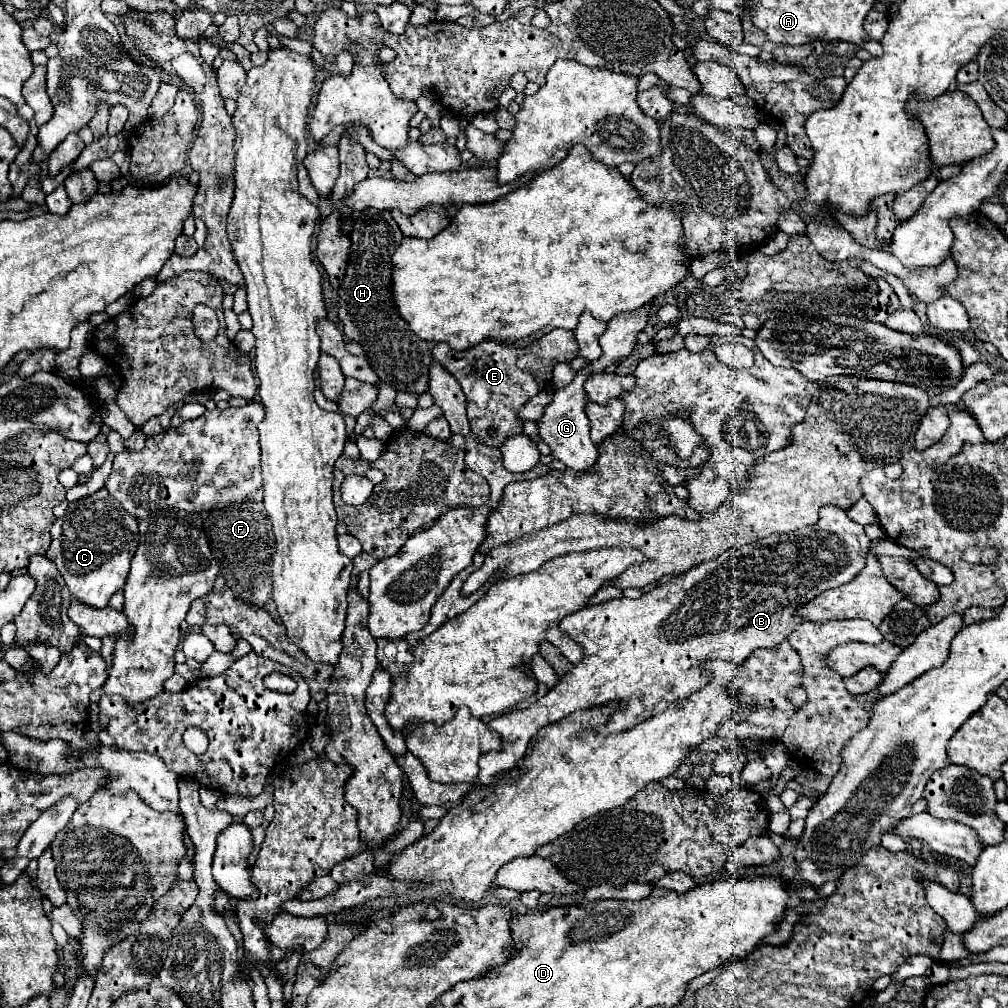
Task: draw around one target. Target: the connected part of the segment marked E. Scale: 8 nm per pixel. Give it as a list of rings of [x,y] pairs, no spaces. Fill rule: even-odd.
[[[559,330],[549,332],[529,348],[497,344],[495,340],[485,340],[477,344],[477,348],[469,348],[469,352],[453,352],[447,344],[433,346],[433,362],[441,364],[461,384],[467,396],[467,418],[471,432],[481,444],[501,448],[507,438],[521,434],[523,422],[517,420],[519,408],[549,384],[555,364],[559,364],[561,360],[571,362],[573,358],[577,358],[565,356],[565,352],[559,356],[555,348],[557,332]],[[487,428],[495,428],[495,436],[489,436]]]

